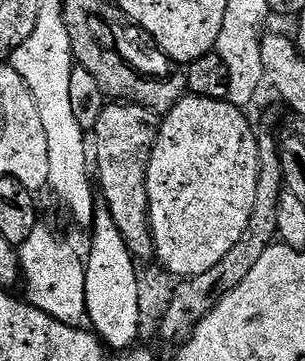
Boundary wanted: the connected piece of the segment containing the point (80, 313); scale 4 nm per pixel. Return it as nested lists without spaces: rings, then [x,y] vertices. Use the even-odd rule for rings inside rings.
[[[40,223],[24,239],[24,243],[17,246],[18,264],[22,267],[21,280],[26,281],[25,300],[31,305],[35,305],[44,315],[56,319],[65,325],[75,327],[81,326],[86,321],[86,296],[84,295],[84,279],[86,278],[86,267],[81,256],[74,254],[74,249],[66,241],[61,241],[52,230],[46,226],[46,223]]]

